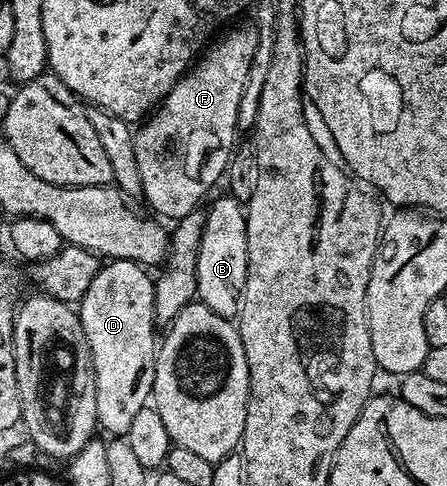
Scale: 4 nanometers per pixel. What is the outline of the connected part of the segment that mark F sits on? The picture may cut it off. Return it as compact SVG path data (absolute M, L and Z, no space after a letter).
M253 24L237 26L230 34L224 34L200 55L196 65L185 71L184 76L171 88L169 95L161 101L161 105L140 123L139 129L133 135L135 164L139 164L139 180L143 180L144 201L149 201L150 208L154 210L152 213L162 214L157 215L162 219L176 220L194 213L200 207L197 205L204 200L205 193L220 178L222 181L223 175L228 171L231 151L235 146L233 137L238 137L239 134L239 99L247 84L247 68L251 68L251 56L255 56L259 36L257 27Z

